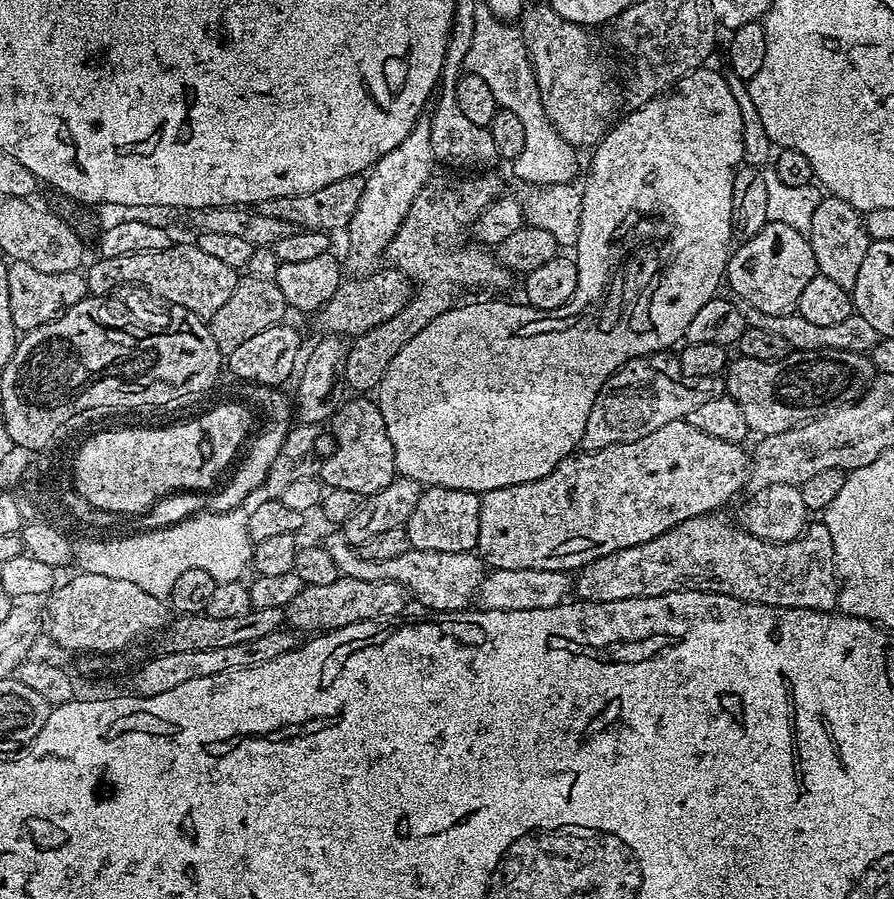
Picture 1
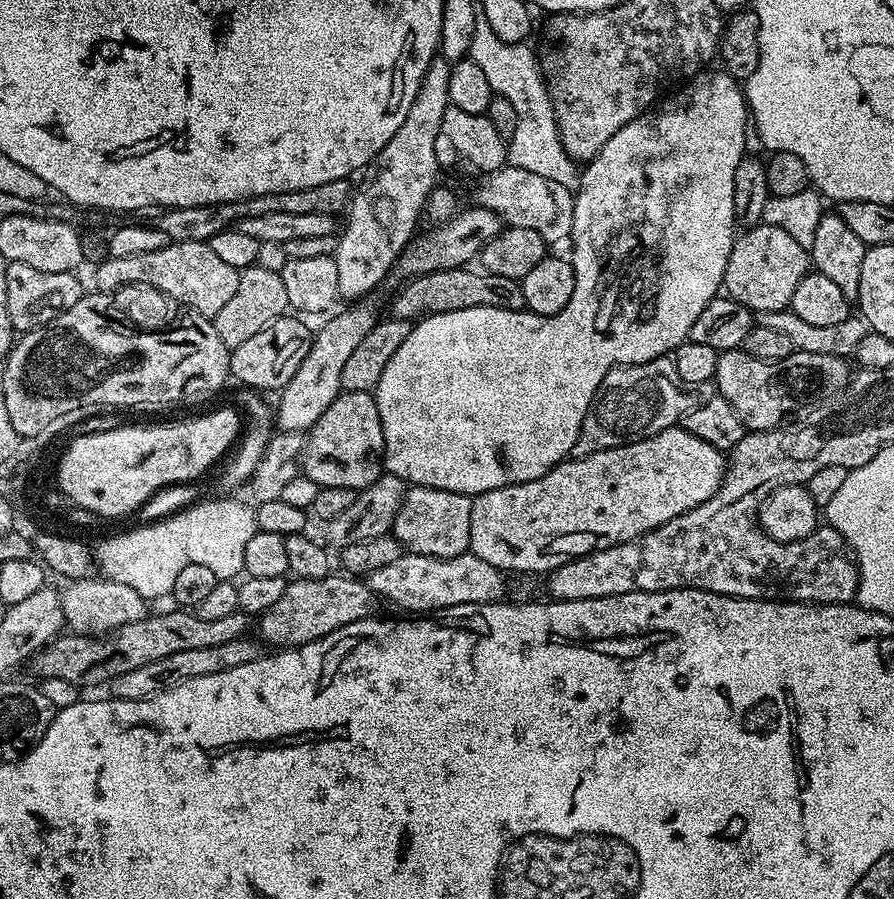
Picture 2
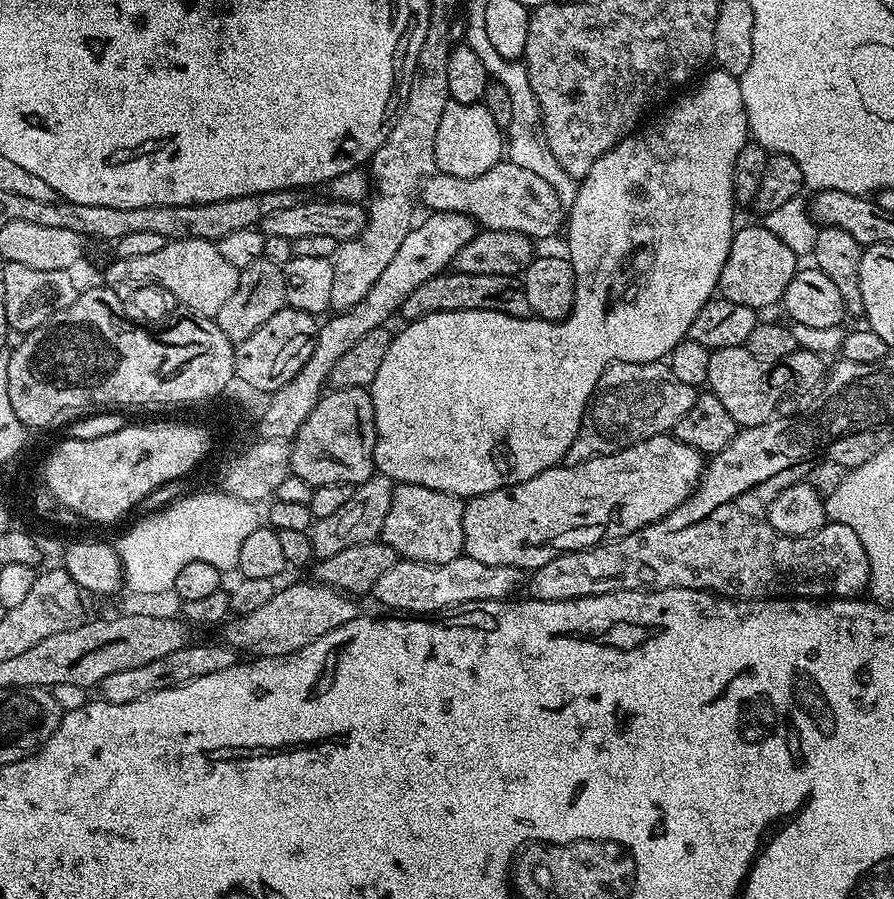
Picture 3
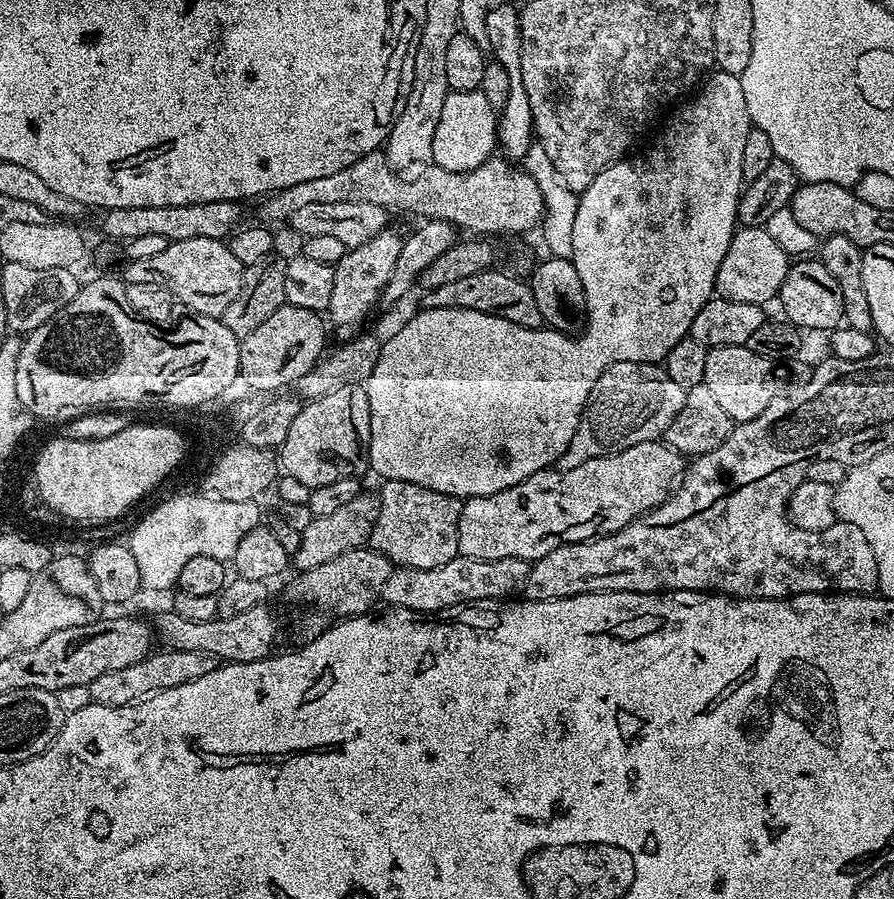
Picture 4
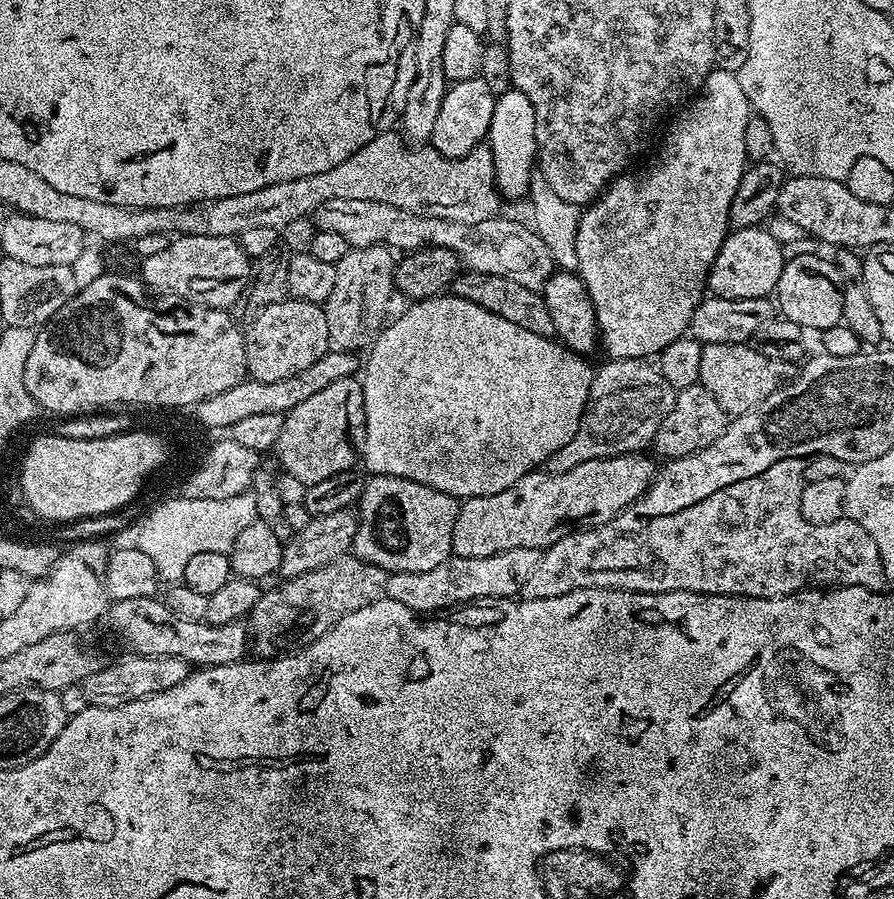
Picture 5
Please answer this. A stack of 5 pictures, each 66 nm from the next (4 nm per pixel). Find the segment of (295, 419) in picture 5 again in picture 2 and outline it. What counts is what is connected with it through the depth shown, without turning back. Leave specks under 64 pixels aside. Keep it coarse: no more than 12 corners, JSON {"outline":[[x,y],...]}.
{"outline":[[341,391],[306,433],[302,472],[369,488],[384,472],[375,395]]}

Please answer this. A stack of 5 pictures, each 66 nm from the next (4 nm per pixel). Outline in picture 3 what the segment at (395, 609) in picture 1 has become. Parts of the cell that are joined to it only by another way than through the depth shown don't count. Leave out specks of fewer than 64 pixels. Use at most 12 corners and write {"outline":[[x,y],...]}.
{"outline":[[288,584],[223,625],[252,658],[300,652],[358,615],[329,584]]}

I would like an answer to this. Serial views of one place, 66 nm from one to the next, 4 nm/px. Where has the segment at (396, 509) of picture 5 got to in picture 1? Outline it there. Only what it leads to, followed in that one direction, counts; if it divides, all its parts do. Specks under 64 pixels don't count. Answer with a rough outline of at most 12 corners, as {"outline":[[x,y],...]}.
{"outline":[[425,487],[407,522],[418,550],[470,552],[480,496]]}

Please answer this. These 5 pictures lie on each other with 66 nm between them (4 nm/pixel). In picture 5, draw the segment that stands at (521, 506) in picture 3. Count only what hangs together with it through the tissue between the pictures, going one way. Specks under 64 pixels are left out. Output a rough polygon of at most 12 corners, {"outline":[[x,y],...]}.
{"outline":[[644,454],[467,497],[452,555],[543,550],[629,508]]}

